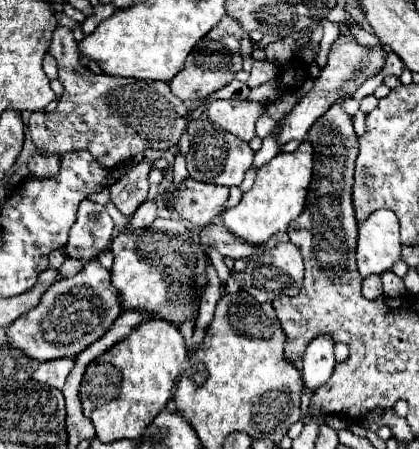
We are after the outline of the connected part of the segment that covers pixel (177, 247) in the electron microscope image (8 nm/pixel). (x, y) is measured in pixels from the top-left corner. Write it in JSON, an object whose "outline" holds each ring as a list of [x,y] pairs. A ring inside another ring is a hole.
{"outline":[[[156,218],[150,228],[138,234],[118,234],[112,240],[114,266],[112,286],[120,294],[124,310],[140,310],[152,318],[182,326],[184,320],[198,316],[200,296],[206,288],[206,252],[180,220]],[[140,244],[140,258],[136,246]]]}

